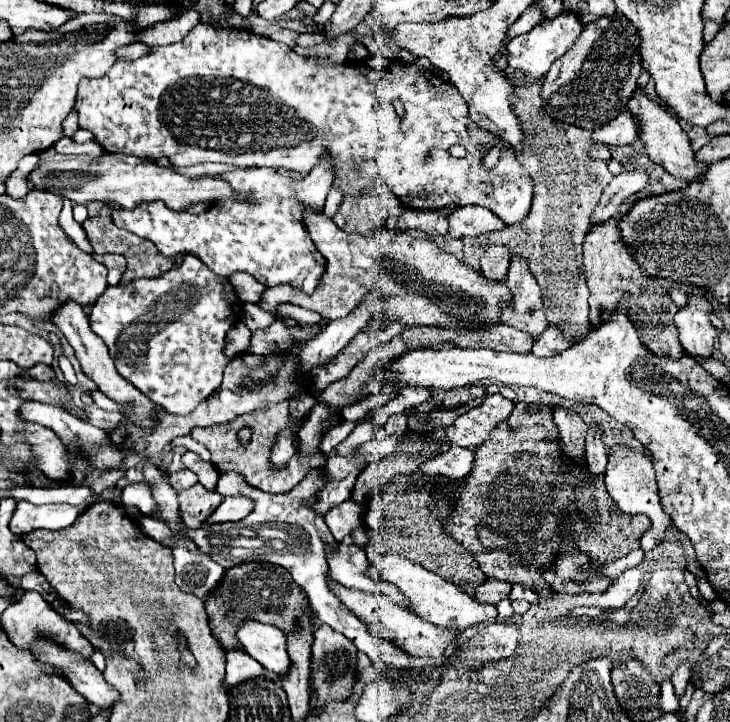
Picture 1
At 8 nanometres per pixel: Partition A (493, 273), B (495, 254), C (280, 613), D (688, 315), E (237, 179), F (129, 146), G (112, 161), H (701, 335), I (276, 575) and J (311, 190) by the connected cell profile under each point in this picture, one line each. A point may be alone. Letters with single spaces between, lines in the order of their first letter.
A B
C I
D H
E J
F
G

